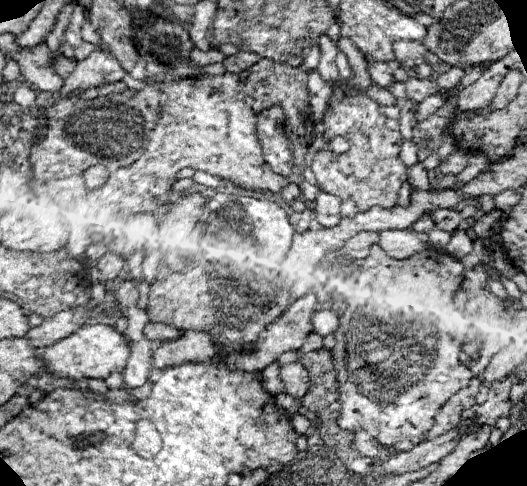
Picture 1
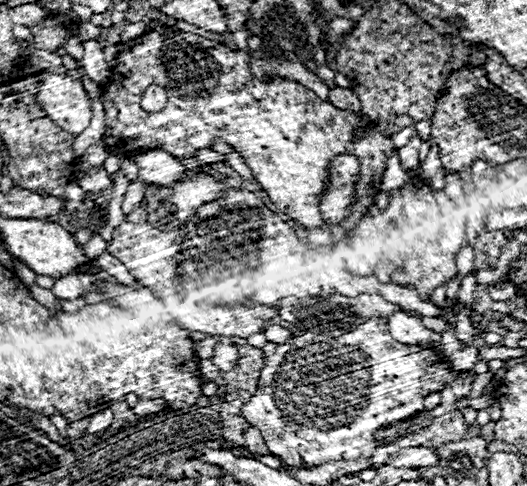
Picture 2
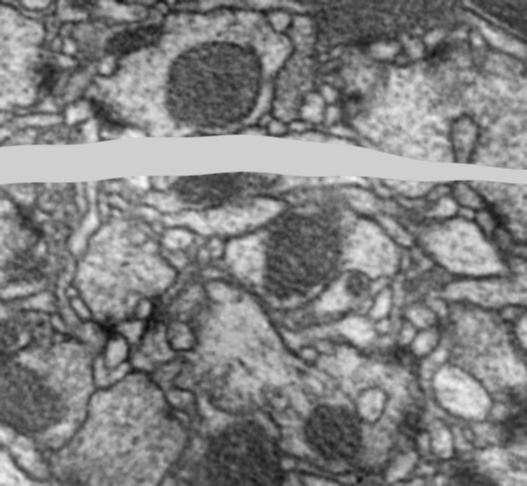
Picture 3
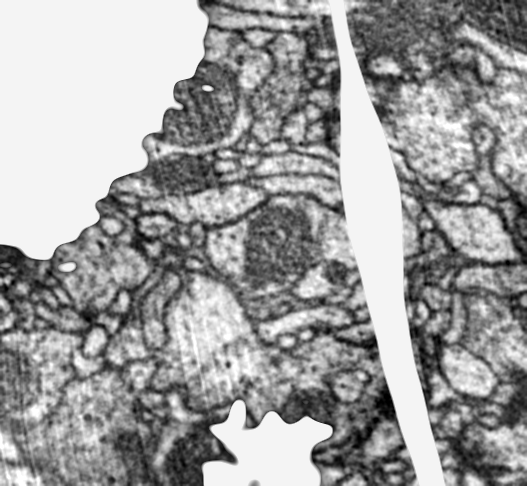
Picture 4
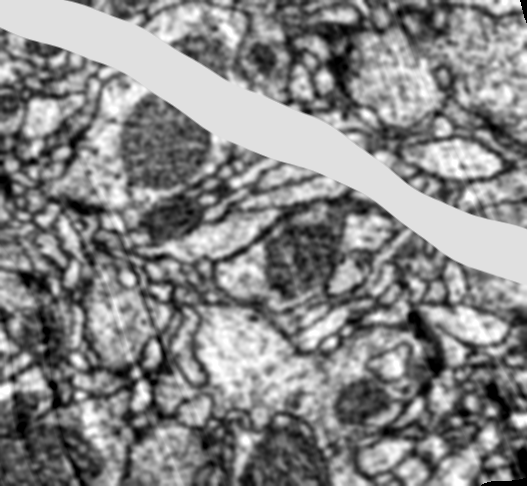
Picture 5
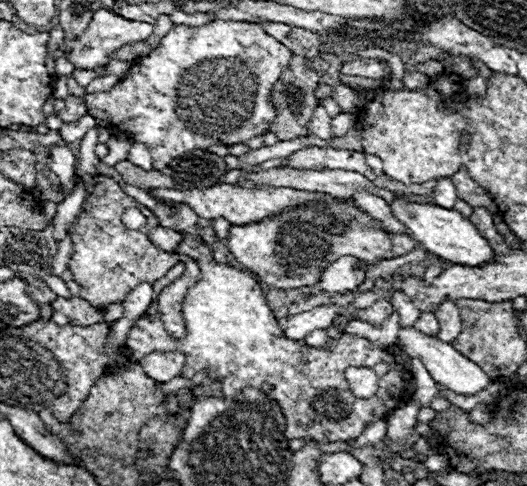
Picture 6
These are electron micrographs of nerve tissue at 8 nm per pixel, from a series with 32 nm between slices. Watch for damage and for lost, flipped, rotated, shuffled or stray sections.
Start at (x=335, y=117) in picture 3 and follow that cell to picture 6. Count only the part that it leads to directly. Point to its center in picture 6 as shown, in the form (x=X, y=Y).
(x=343, y=123)

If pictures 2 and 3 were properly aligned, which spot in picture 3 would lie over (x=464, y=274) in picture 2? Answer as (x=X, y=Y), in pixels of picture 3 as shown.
(x=79, y=236)

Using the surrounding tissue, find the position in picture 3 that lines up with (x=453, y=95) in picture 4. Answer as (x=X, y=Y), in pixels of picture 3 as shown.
(x=442, y=82)

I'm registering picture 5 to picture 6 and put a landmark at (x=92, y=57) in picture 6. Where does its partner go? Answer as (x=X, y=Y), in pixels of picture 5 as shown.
(x=34, y=149)

